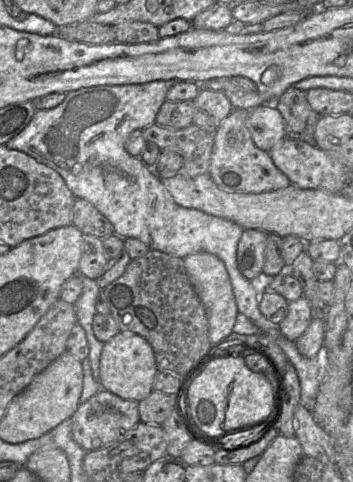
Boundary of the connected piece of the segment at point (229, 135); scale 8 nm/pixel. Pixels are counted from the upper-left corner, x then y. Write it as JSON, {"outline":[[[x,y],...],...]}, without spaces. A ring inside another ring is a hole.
{"outline":[[[235,108],[216,129],[209,175],[226,192],[262,193],[291,185],[288,177],[278,169],[269,153],[258,148],[247,127],[250,110]]]}

